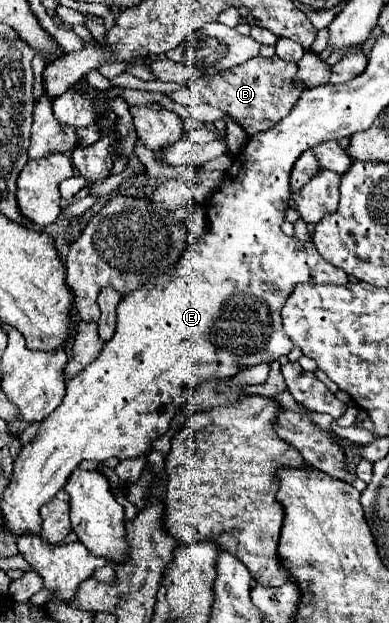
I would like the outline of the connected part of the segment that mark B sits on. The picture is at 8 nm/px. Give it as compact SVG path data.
M258 55L234 69L220 71L216 75L204 75L194 83L208 101L208 105L228 113L250 137L254 137L256 133L266 131L280 119L284 119L284 115L288 115L294 103L298 101L300 93L308 89L296 81L296 73L298 73L296 63L284 61L276 55L270 59Z

